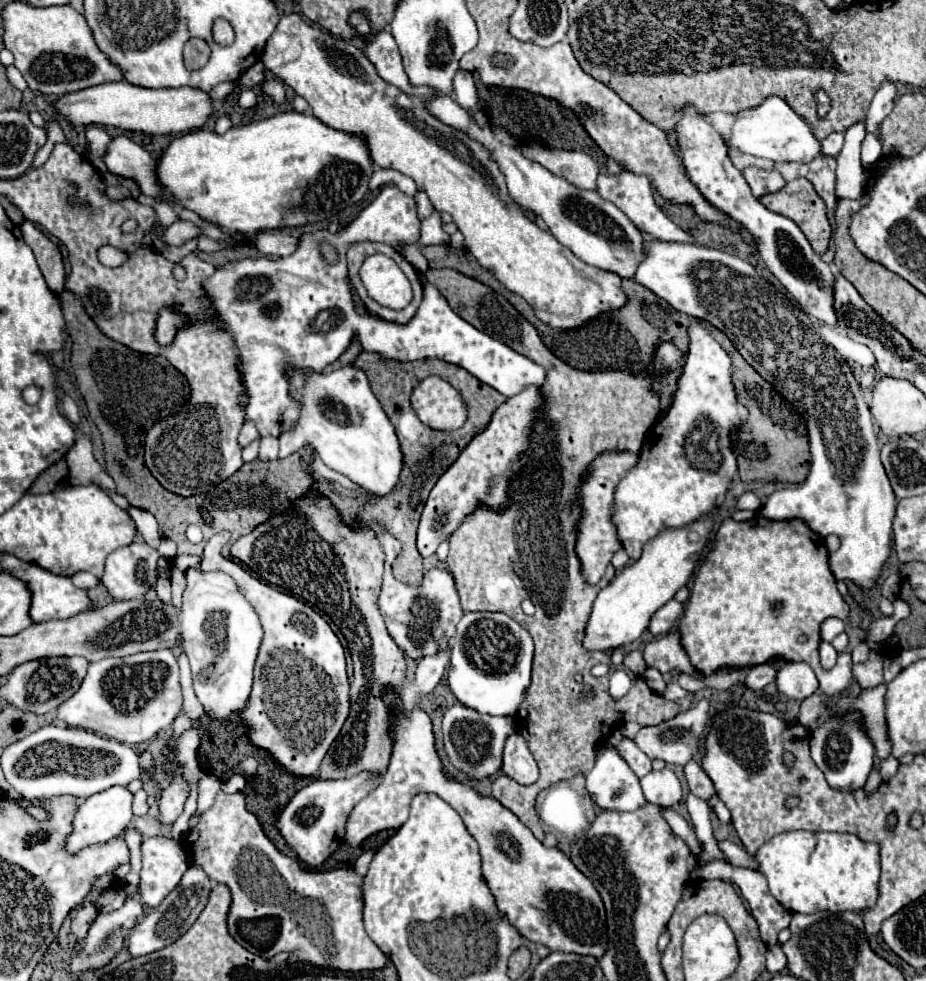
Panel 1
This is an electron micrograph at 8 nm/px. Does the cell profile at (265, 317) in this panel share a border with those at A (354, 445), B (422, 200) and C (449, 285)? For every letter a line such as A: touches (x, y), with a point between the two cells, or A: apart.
A: touches (298, 402)
B: touches (415, 209)
C: touches (483, 331)

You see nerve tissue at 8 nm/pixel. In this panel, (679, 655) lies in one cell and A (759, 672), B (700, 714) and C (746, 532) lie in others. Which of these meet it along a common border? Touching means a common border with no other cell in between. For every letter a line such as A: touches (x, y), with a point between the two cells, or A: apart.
A: apart
B: apart
C: touches (684, 649)

